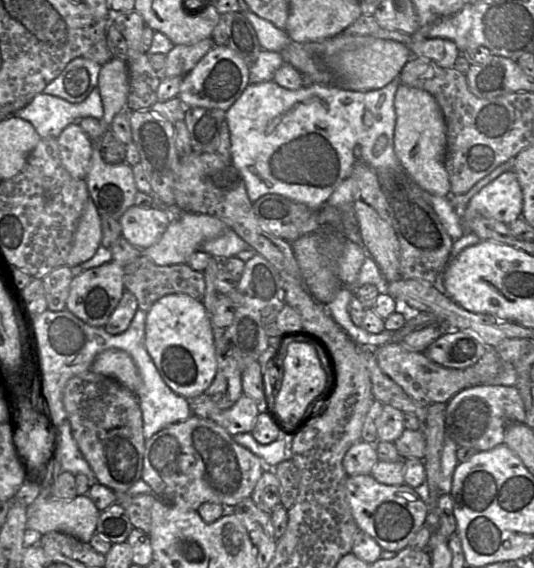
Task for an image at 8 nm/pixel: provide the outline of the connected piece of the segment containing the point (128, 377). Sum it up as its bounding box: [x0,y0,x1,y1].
[90,348,140,392]

